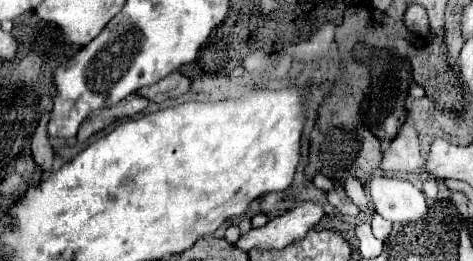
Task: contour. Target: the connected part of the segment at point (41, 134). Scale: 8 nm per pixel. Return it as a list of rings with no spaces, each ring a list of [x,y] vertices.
[[[40,122],[34,136],[32,136],[32,156],[36,164],[42,170],[52,170],[54,162],[54,150],[48,144],[48,132],[46,132],[46,122]]]

